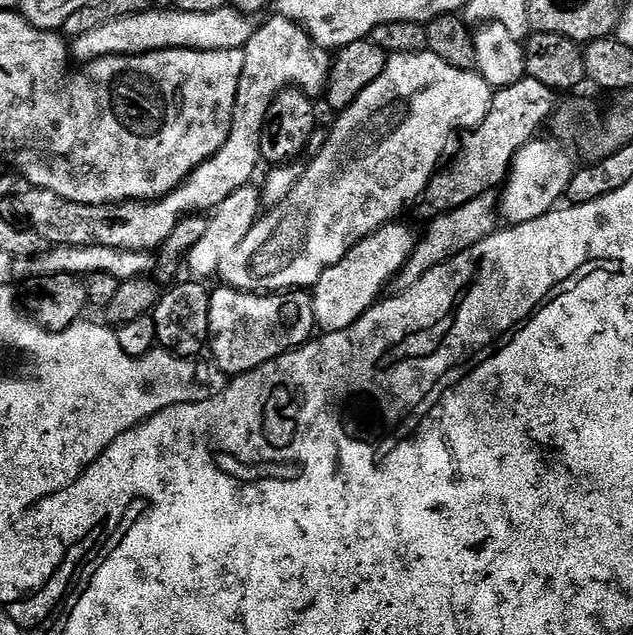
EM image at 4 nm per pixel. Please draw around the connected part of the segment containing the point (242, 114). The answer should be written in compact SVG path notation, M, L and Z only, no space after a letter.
M274 17L264 26L262 23L242 49L243 67L229 136L219 151L196 166L182 184L162 198L109 204L77 204L45 188L27 188L21 194L21 209L30 229L51 246L104 246L153 252L162 245L169 232L177 228L181 219L214 211L233 191L248 185L255 174L257 139L269 104L286 88L304 90L312 96L322 95L333 61L332 55L318 46L293 20Z

